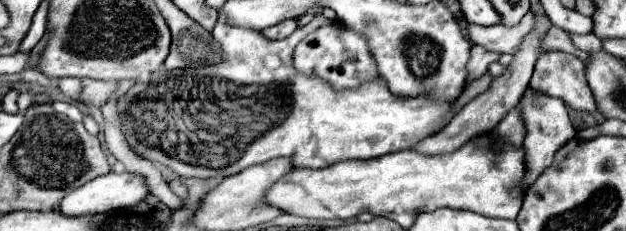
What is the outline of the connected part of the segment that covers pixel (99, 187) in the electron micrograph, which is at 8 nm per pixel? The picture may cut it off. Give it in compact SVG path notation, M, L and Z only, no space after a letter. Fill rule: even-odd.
M108 173L92 179L90 183L70 191L58 205L56 211L64 215L94 215L106 213L120 207L132 207L146 197L148 189L140 175L134 173Z

